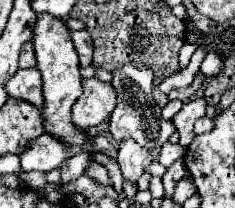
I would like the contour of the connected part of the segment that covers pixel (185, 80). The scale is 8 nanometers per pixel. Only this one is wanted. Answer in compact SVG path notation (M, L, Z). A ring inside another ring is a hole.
M195 49L195 53L193 53L193 57L191 57L191 61L189 61L189 65L185 67L185 69L181 69L181 71L177 71L175 75L171 75L171 77L167 77L167 79L163 79L161 83L159 83L159 91L161 93L169 93L171 89L179 89L179 87L189 87L191 83L193 83L193 79L197 77L197 73L199 73L199 65L201 65L201 61L205 59L205 49Z

